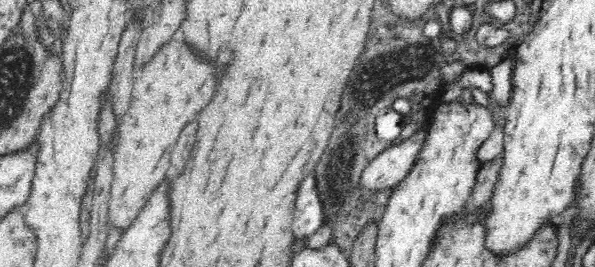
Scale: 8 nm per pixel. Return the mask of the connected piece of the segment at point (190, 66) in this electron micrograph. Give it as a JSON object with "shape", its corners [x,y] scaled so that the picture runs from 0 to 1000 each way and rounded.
{"shape":[[[294,139],[229,285],[222,367],[197,479],[183,854],[198,854],[202,869],[215,861],[240,772],[276,689],[276,667],[282,667],[289,554],[296,547],[303,487],[343,404],[343,382],[356,367],[356,262],[350,232],[329,232],[309,157]]]}

